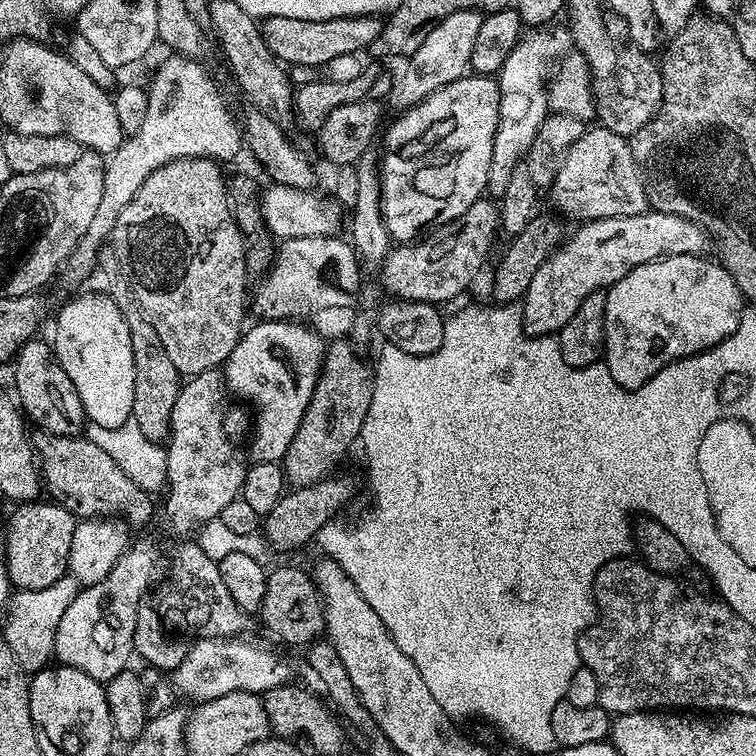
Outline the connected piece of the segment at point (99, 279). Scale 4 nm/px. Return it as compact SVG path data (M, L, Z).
M106 244L99 250L96 259L96 269L91 274L93 284L111 298L123 320L127 324L130 332L131 352L134 354L134 406L132 407L132 417L141 427L142 434L150 441L163 443L169 434L169 416L173 412L174 402L181 385L181 379L174 362L167 357L166 350L159 341L158 334L155 333L154 326L151 326L145 316L145 312L138 304L138 298L134 295L133 287L125 278L118 262L117 254Z

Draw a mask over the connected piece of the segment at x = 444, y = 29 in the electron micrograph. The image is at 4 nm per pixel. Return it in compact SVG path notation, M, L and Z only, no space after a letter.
M475 8L458 10L450 14L450 18L442 18L426 34L422 46L414 50L412 56L407 57L404 73L395 81L391 81L386 95L386 104L395 110L407 110L422 102L430 94L442 90L450 82L460 80L470 72L470 54L474 52L474 38L478 38L478 30L482 30L485 13L477 12Z

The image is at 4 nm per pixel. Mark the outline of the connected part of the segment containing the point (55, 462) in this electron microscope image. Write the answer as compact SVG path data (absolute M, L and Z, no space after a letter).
M40 434L37 437L34 440L34 447L40 466L42 484L46 492L52 495L49 497L55 503L70 510L77 518L100 518L105 514L116 514L112 512L124 512L125 518L136 528L151 522L153 497L149 493L143 492L135 482L126 476L125 471L114 463L114 458L110 458L110 454L105 454L99 446L94 446L94 442L74 436Z

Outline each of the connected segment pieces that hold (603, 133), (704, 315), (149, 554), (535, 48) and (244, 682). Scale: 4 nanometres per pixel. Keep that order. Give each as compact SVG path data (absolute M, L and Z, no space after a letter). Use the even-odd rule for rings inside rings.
M589 127L570 146L570 150L566 150L566 158L550 189L552 200L556 203L555 211L561 217L574 216L578 222L649 211L644 177L640 175L640 167L634 162L631 143L609 128L595 127Z
M703 255L666 256L630 270L626 278L607 289L602 363L620 388L642 386L670 362L705 352L734 334L746 301L724 265L715 259L704 259L708 258Z
M140 540L129 543L125 548L124 553L118 558L118 562L114 562L114 570L110 570L110 574L106 574L106 578L102 578L102 582L94 582L87 586L81 587L80 593L74 598L74 602L70 602L70 606L66 606L66 614L62 614L62 622L58 622L58 634L54 638L54 646L56 651L54 653L55 659L59 661L63 667L66 668L81 668L86 674L90 674L90 678L99 680L101 682L114 678L114 674L125 671L129 667L128 659L133 659L134 653L132 647L134 646L134 622L138 622L138 606L145 603L148 592L148 587L155 582L156 579L161 579L162 573L165 571L166 564L160 561L160 552L156 549L156 544L152 540Z
M540 26L535 30L528 30L521 35L519 42L510 50L510 58L500 67L498 83L500 97L498 98L498 126L494 134L494 146L490 154L490 174L488 175L487 195L498 198L506 190L510 182L510 174L514 174L516 168L521 167L522 161L527 157L530 146L534 142L534 134L538 134L538 126L550 114L548 107L548 60L559 61L569 51L570 33L567 27L552 28L556 26Z
M206 636L197 639L196 645L189 647L188 657L171 673L177 693L184 695L185 692L192 702L203 702L235 692L263 694L293 679L291 666L274 649L244 639L248 638Z

